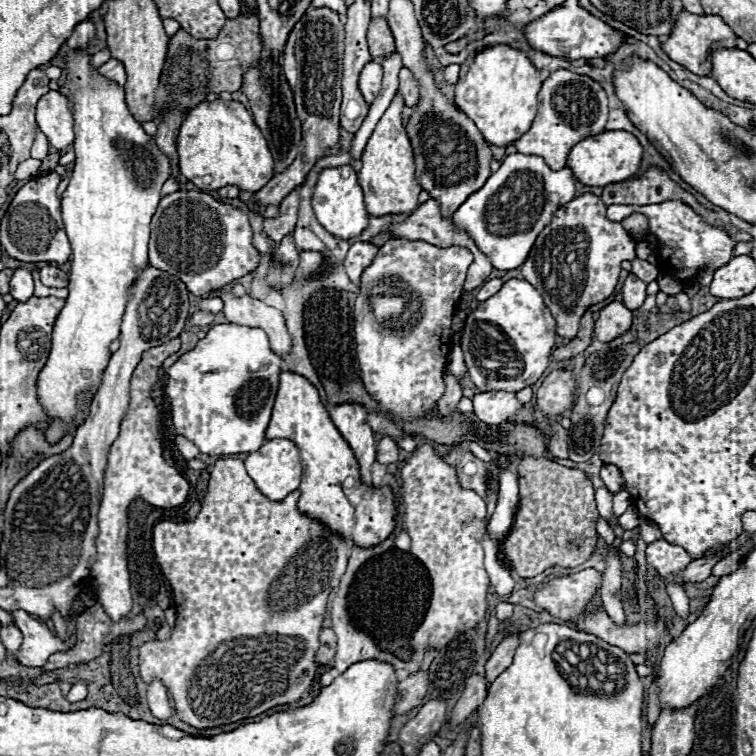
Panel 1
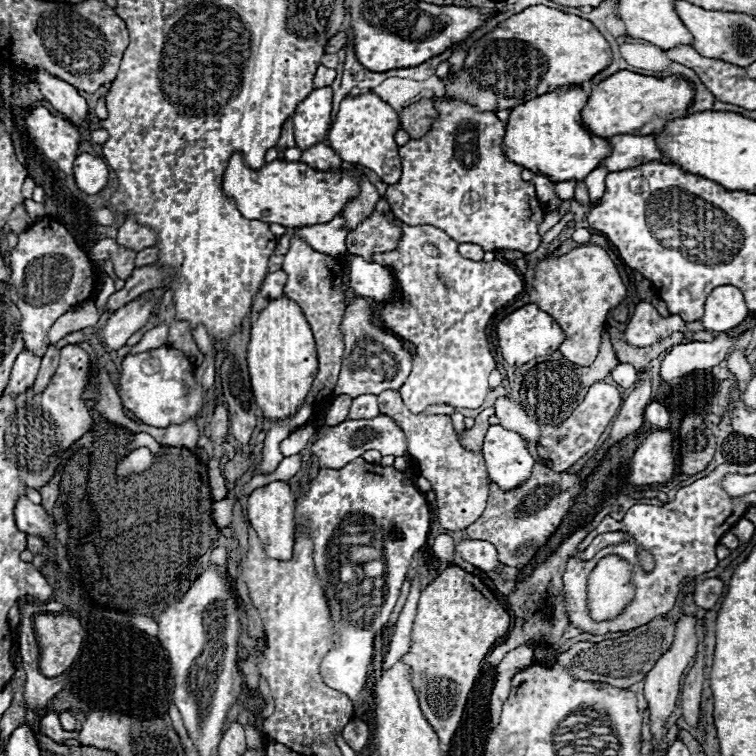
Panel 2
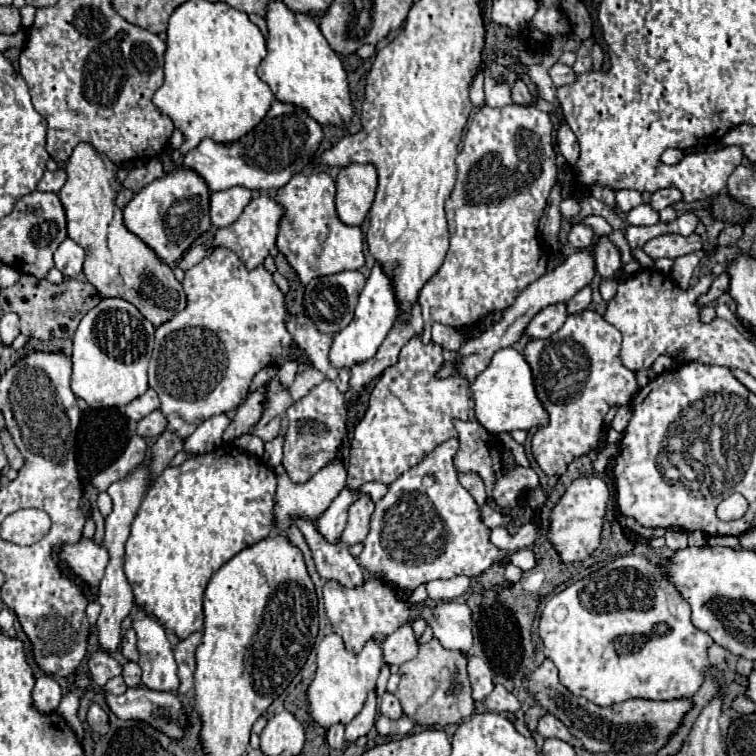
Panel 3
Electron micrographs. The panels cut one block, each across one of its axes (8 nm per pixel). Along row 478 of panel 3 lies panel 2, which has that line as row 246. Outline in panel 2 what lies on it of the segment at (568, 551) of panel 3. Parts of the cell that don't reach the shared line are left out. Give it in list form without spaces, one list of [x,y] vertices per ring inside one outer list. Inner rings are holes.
[[[580,244],[560,258],[544,258],[536,264],[534,290],[530,302],[548,312],[564,330],[566,340],[560,346],[564,358],[578,366],[590,366],[600,348],[600,336],[610,310],[626,298],[626,286],[608,252],[598,244]]]

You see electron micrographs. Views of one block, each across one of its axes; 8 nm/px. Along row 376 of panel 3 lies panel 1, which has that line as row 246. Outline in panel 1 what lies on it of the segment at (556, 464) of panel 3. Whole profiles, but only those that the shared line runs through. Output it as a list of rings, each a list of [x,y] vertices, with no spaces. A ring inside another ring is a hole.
[[[582,194],[564,204],[554,214],[552,224],[540,232],[522,264],[522,276],[540,290],[544,304],[556,320],[556,334],[570,340],[578,334],[584,312],[614,292],[622,270],[620,264],[634,258],[636,240],[626,234],[620,222],[610,222],[606,218],[606,206],[598,196]]]

